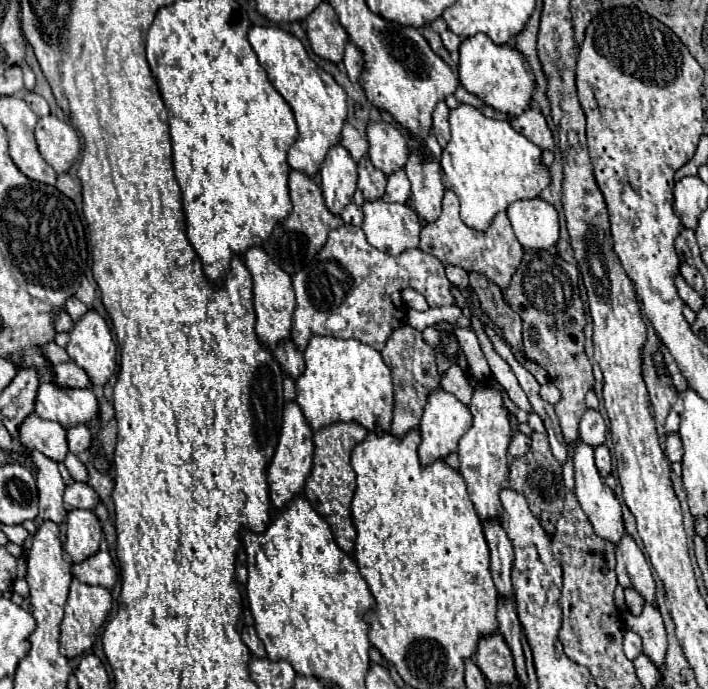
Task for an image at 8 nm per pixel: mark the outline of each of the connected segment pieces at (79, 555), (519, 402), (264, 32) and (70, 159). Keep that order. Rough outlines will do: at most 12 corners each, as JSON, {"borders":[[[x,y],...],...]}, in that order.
{"borders":[[[93,510],[67,516],[65,552],[73,564],[99,550],[101,524]],[[479,318],[471,323],[491,372],[517,408],[531,412],[509,364],[495,352]],[[277,26],[249,42],[297,122],[291,168],[315,176],[347,118],[345,90]],[[55,114],[39,118],[43,160],[67,172],[81,152],[75,128]]]}

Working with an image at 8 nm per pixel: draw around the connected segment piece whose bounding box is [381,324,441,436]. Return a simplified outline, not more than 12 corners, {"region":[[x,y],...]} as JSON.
{"region":[[411,326],[381,350],[391,368],[391,434],[419,426],[439,386],[435,350]]}

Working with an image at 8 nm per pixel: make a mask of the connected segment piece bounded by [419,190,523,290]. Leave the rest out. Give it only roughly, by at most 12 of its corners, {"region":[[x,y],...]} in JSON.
{"region":[[443,212],[423,226],[419,248],[445,266],[481,272],[501,290],[523,258],[505,212],[485,230]]}

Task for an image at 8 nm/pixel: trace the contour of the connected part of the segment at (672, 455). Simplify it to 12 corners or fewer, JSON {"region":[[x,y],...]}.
{"region":[[679,434],[667,436],[665,454],[681,462],[683,446]]}

